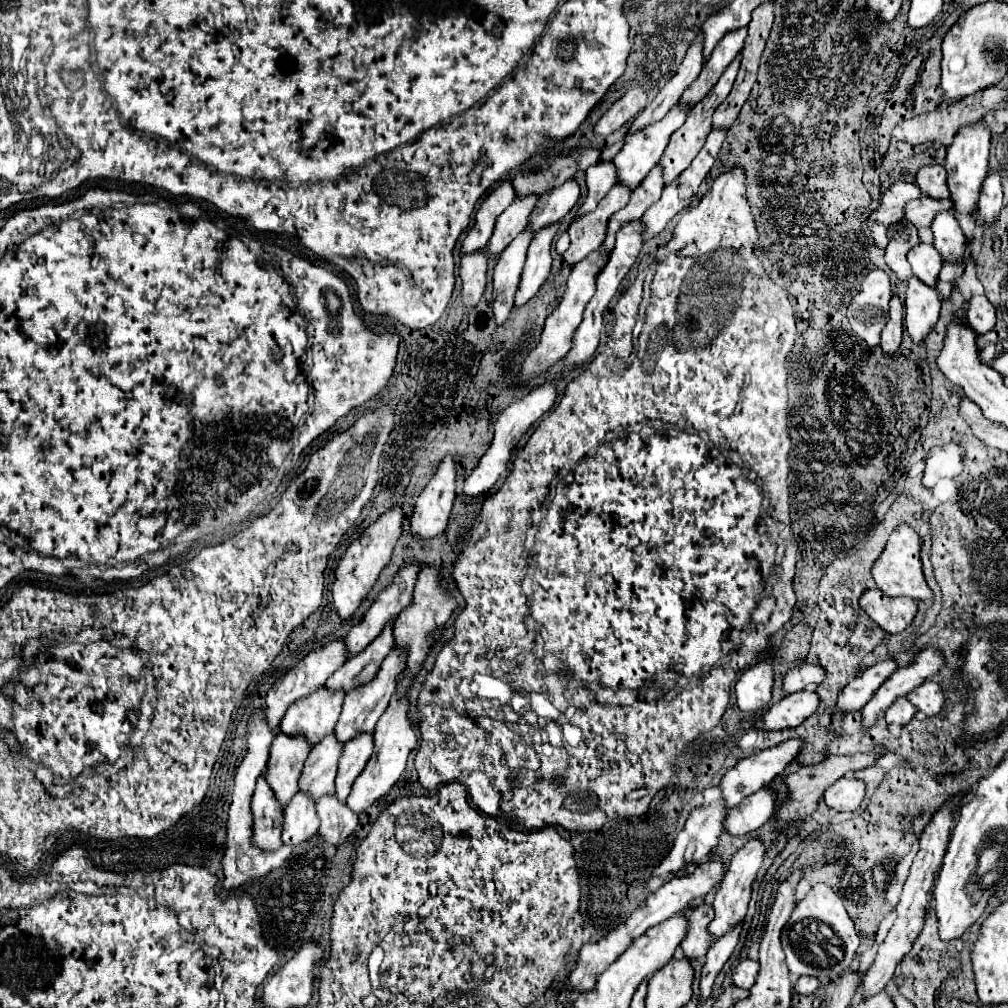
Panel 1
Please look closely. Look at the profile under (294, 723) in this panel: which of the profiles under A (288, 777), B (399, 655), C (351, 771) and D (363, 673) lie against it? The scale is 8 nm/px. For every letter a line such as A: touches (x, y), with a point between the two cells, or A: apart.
A: touches (299, 733)
B: touches (340, 711)
C: apart
D: touches (335, 688)

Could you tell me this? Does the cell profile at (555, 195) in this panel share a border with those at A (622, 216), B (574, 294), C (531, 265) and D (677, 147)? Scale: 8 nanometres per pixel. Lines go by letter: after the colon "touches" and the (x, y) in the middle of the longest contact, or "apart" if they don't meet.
A: apart
B: apart
C: touches (546, 227)
D: apart

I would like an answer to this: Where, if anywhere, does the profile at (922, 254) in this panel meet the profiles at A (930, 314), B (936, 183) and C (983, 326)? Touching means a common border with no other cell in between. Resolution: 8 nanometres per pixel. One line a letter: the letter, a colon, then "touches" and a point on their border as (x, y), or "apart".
A: touches (922, 281)
B: apart
C: apart

